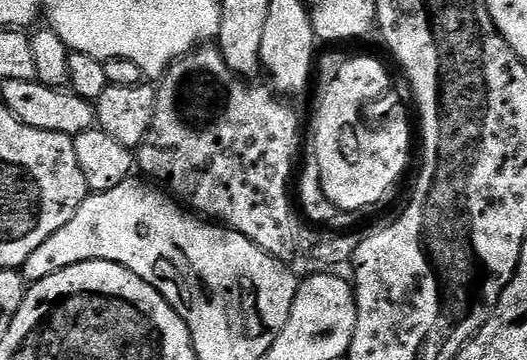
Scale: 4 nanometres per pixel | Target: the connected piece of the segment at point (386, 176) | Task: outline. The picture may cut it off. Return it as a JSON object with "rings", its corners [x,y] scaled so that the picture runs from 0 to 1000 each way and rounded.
{"rings":[[[677,153],[641,192],[632,233],[609,264],[602,333],[594,342],[590,417],[605,436],[613,536],[628,547],[645,586],[679,592],[691,575],[712,572],[759,503],[776,453],[780,342],[761,342],[755,353],[710,369],[693,364],[677,333],[677,294],[693,286],[700,264],[715,264],[740,206],[740,189],[729,186],[719,167],[700,153]]]}

